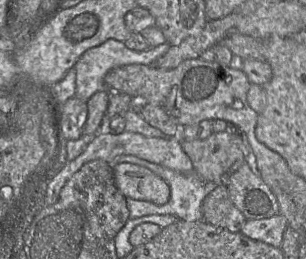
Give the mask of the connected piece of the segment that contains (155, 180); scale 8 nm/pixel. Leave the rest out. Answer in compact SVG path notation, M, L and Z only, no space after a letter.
M121 163L113 168L114 181L125 198L164 205L170 198L168 184L148 168Z

